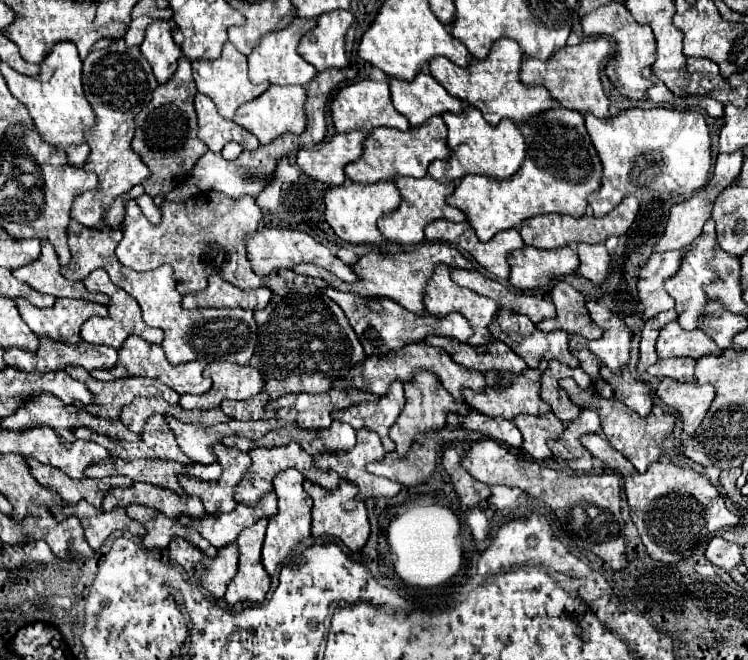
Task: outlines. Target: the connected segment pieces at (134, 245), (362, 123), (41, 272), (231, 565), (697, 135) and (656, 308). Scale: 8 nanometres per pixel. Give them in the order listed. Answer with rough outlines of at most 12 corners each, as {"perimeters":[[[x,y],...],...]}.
{"perimeters":[[[198,193],[162,203],[152,225],[126,201],[122,265],[172,265],[182,295],[216,271],[258,289],[246,239],[260,229],[252,197]],[[388,81],[346,85],[332,101],[338,133],[408,131]],[[48,241],[32,265],[12,271],[22,283],[54,297],[108,305],[110,297],[90,293],[60,273]],[[188,541],[168,545],[170,563],[216,599],[238,573],[238,549],[206,557]],[[702,113],[584,115],[604,217],[630,193],[690,195],[708,183]],[[684,249],[654,253],[640,271],[644,319],[674,309],[664,283],[678,273]]]}

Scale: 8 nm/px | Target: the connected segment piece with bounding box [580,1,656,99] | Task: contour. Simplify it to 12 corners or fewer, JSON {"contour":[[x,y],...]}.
{"contour":[[618,1],[582,15],[586,35],[616,41],[606,75],[622,95],[640,99],[652,85],[640,71],[656,41]]}

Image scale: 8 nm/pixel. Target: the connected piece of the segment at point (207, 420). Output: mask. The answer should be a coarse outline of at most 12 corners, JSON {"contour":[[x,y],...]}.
{"contour":[[220,409],[200,411],[204,425],[228,423],[232,417],[224,415]]}

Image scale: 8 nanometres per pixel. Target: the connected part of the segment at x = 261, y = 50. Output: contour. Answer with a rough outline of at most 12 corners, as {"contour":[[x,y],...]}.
{"contour":[[298,25],[268,33],[248,55],[250,81],[306,87]]}

